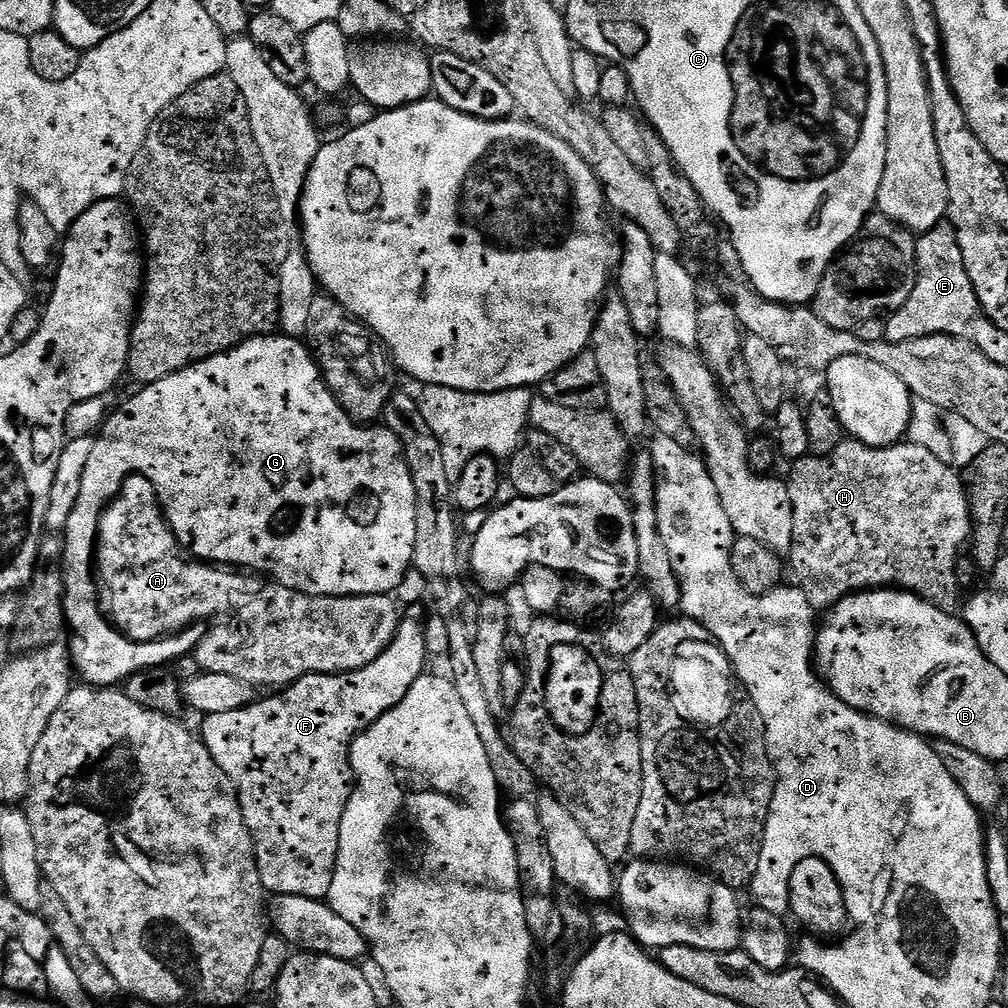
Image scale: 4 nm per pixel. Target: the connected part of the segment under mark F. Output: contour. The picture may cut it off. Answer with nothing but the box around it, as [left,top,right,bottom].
[203,606,430,901]

